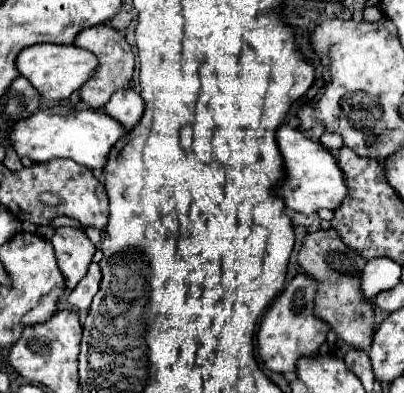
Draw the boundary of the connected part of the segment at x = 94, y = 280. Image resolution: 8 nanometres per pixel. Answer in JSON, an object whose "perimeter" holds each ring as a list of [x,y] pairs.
{"perimeter":[[[92,262],[92,264],[88,266],[86,276],[84,276],[84,278],[76,284],[76,288],[70,292],[70,296],[68,296],[70,306],[74,306],[74,308],[78,308],[78,310],[86,312],[86,310],[90,308],[90,302],[92,302],[94,294],[98,292],[100,278],[102,278],[100,268],[98,268],[98,264],[94,264],[94,262]]]}

